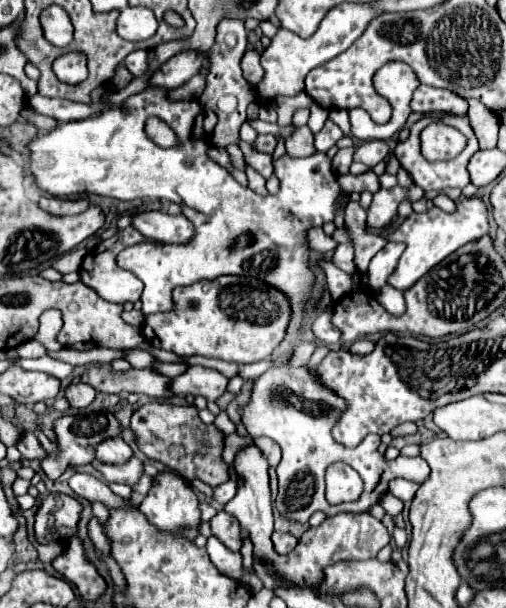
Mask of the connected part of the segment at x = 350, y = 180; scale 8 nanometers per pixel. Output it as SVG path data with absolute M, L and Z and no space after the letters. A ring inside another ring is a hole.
M367 172L367 174L359 174L359 176L353 176L353 174L347 174L347 176L339 176L339 184L343 186L343 190L347 192L365 192L369 190L371 194L375 194L381 186L379 186L379 180L373 172Z

